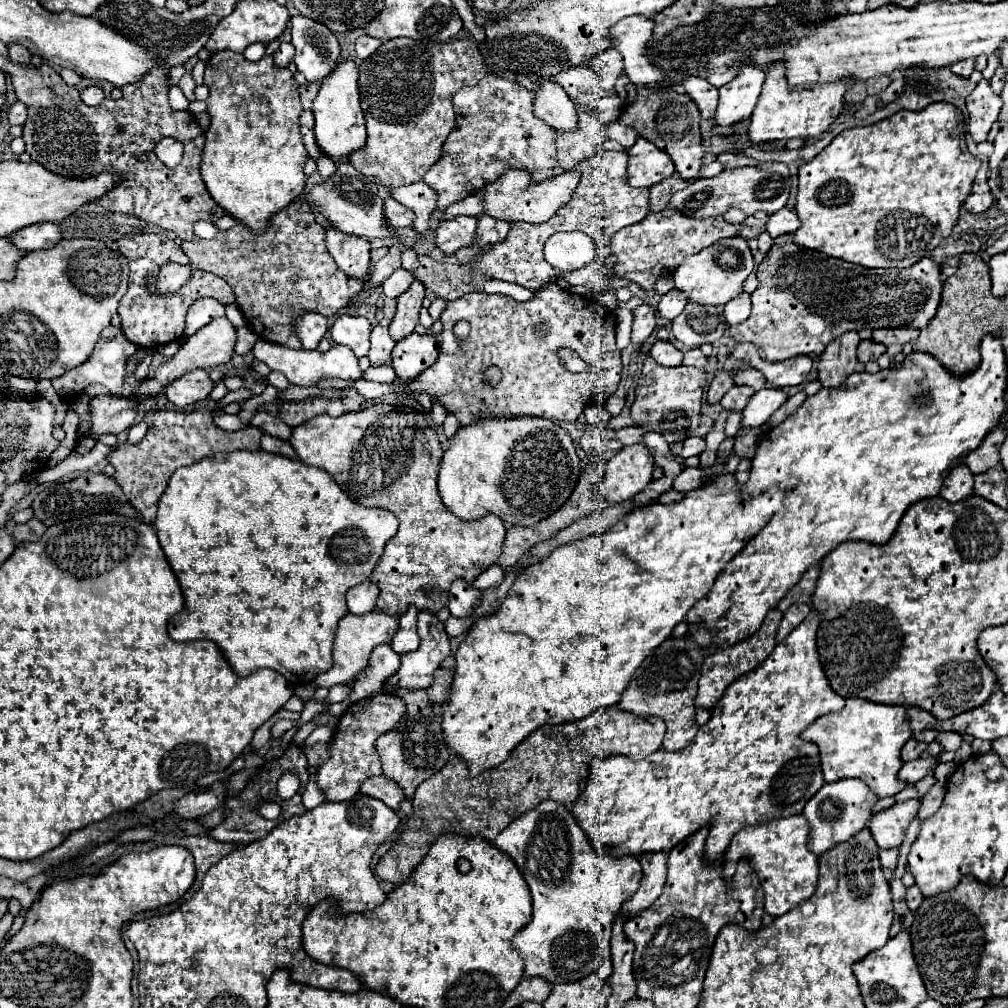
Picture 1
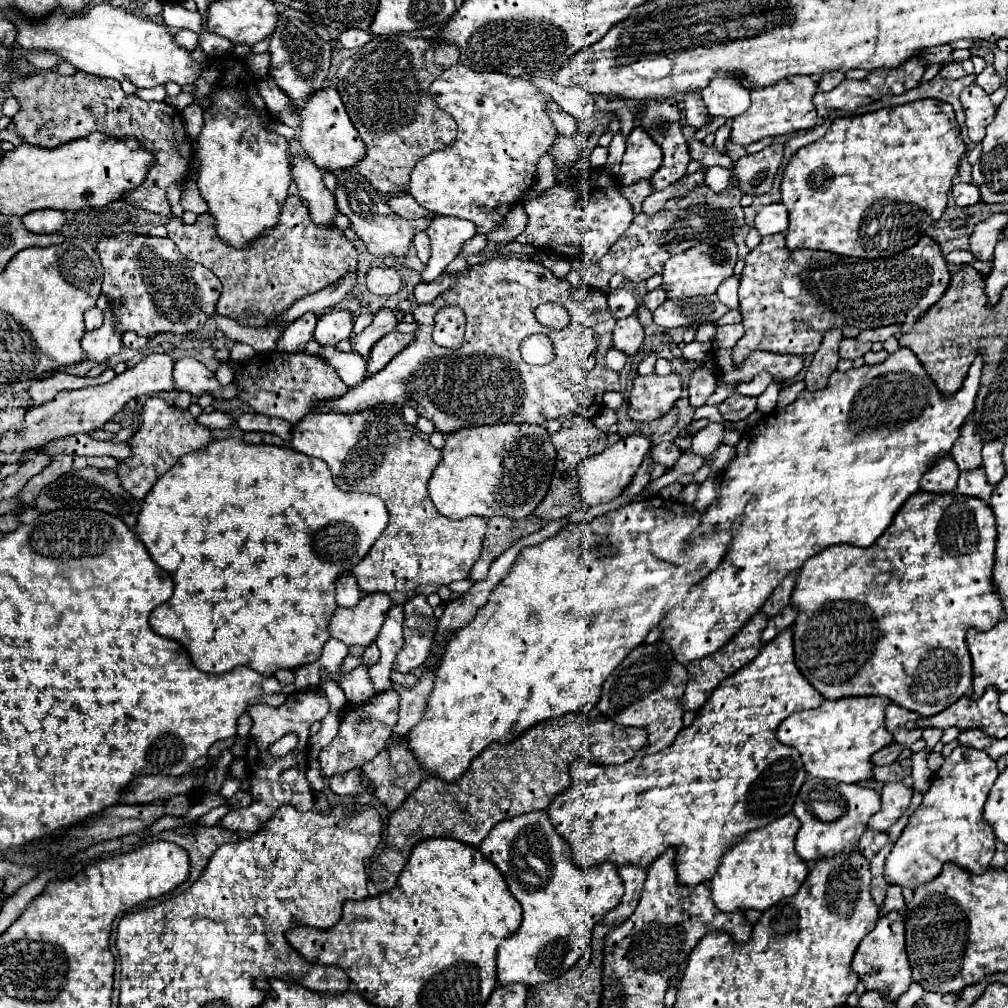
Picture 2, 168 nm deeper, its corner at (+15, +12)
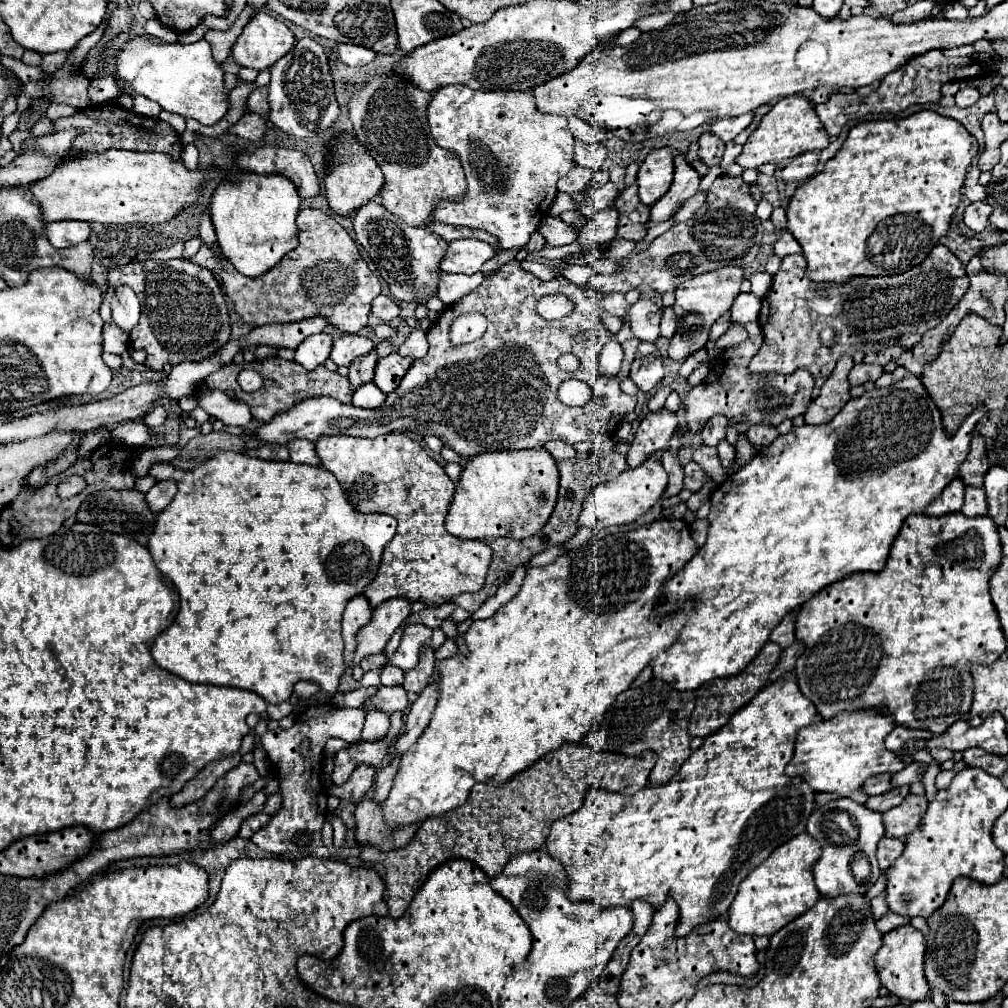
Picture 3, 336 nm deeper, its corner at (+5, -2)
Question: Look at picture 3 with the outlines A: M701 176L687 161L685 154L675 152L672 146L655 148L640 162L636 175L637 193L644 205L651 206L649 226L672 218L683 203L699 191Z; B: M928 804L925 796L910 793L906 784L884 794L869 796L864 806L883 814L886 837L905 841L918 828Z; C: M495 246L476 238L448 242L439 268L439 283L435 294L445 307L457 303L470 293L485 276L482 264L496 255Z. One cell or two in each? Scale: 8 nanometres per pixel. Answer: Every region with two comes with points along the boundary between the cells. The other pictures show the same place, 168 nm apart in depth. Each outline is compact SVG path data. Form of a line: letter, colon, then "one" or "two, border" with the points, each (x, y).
A: two, border (675, 152), (671, 182), (665, 193), (651, 206)
B: two, border (909, 792), (898, 804), (882, 813)
C: two, border (439, 270), (463, 274), (469, 274), (477, 270), (481, 271)

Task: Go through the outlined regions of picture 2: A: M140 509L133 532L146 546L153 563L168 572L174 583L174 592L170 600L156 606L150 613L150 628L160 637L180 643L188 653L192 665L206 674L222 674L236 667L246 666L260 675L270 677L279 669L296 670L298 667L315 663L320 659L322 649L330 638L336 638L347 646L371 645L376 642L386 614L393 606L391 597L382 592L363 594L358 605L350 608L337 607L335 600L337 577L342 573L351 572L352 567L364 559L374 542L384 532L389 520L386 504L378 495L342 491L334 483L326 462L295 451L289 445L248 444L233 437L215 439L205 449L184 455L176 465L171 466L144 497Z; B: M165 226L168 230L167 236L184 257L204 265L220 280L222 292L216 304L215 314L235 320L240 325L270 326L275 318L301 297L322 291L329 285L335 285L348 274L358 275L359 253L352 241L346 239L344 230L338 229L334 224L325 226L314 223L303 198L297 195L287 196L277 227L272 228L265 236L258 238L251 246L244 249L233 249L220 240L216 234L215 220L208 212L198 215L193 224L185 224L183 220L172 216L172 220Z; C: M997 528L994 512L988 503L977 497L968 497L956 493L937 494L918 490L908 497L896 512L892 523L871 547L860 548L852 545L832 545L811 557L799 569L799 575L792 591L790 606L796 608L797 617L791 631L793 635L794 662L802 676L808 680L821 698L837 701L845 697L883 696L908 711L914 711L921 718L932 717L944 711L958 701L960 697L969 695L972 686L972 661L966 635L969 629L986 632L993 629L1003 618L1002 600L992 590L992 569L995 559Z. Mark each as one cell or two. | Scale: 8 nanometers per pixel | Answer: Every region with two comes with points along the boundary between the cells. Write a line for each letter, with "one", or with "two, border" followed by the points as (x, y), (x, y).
A: two, border (337, 607), (328, 621), (328, 631), (331, 637)
B: one
C: one

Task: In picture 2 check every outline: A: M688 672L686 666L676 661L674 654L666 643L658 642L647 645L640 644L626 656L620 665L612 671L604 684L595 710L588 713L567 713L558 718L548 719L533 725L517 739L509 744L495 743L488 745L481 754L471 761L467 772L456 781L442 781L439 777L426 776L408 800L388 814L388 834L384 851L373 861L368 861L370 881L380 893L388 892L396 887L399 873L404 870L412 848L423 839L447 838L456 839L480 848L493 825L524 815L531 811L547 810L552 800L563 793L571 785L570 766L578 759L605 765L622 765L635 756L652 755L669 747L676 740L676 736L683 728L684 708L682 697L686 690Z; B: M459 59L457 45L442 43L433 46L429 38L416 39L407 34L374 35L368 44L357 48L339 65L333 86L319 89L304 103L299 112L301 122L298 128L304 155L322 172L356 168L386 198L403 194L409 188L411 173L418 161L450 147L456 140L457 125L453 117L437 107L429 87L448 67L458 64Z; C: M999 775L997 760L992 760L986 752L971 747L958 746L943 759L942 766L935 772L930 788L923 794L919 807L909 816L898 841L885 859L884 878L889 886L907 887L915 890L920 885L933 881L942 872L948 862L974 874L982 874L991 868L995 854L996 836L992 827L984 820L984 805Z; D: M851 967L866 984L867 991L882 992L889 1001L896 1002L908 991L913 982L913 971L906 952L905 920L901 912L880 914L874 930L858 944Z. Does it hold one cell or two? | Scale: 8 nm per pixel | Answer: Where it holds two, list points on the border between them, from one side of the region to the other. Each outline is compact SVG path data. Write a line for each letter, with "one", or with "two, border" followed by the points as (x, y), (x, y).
A: two, border (594, 711), (622, 726), (641, 727), (646, 732), (646, 743), (642, 747), (642, 752)
B: two, border (334, 84), (347, 116), (366, 149), (355, 167)
C: one
D: one

